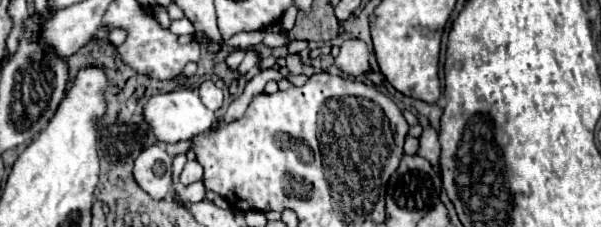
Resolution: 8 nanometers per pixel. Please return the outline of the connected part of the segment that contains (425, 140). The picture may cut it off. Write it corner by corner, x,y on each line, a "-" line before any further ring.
427,127
419,139
419,155
427,159
431,165
437,165
439,153
441,153
441,145
437,139
437,131
433,127

